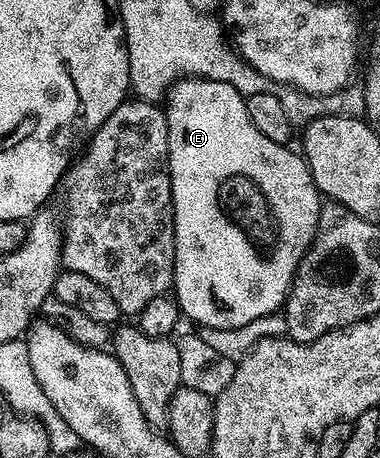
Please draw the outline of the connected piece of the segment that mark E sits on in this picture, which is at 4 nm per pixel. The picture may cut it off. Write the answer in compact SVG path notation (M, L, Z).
M181 78L175 80L171 84L170 91L165 96L165 110L167 113L167 144L169 145L169 169L171 170L171 200L173 201L173 209L175 210L175 277L173 280L173 298L179 304L179 310L184 320L192 319L195 323L200 323L199 327L210 329L212 332L221 330L233 330L239 326L248 325L255 318L265 317L267 314L278 312L283 304L287 302L287 295L291 292L291 286L295 280L295 270L299 268L299 262L305 257L305 253L311 247L313 237L317 233L317 221L319 220L319 208L321 206L321 196L315 183L311 180L311 170L307 168L307 161L303 158L298 150L290 151L290 146L278 143L277 141L269 141L269 137L264 137L257 129L257 125L253 125L253 121L249 121L249 109L247 108L247 100L243 94L237 89L233 89L233 85L222 83L221 81L209 81L208 79Z

